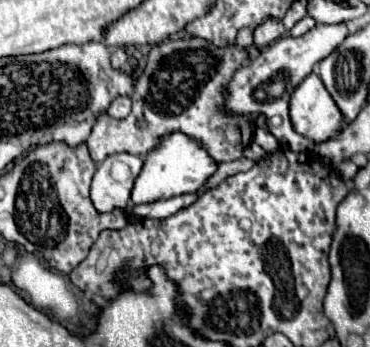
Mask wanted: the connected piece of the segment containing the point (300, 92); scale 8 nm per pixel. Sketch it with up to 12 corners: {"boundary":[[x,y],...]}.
{"boundary":[[317,74],[293,92],[295,132],[325,142],[343,116]]}

